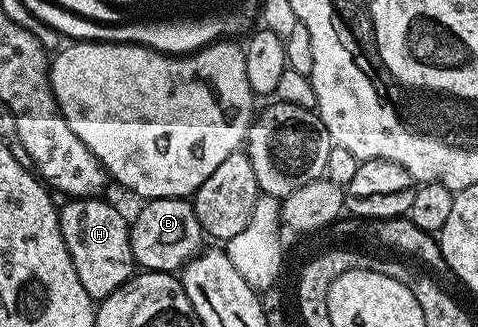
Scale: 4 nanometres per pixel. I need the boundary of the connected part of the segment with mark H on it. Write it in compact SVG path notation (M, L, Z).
M101 197L70 198L66 203L69 204L59 211L63 241L71 253L75 273L79 273L79 281L83 281L83 289L87 289L93 300L100 301L115 293L115 289L135 274L135 260L129 240L130 220L124 219L119 208L104 203Z

